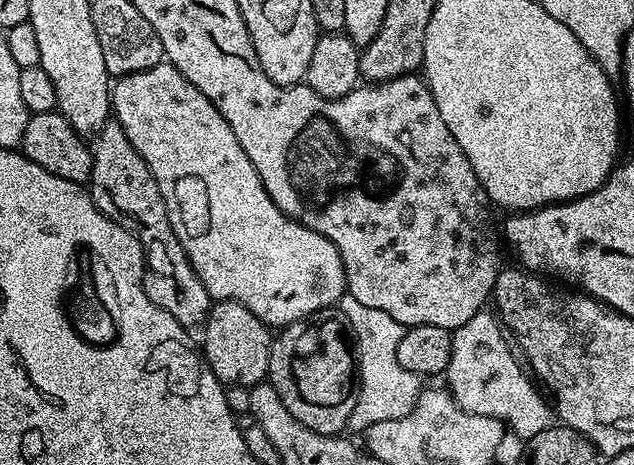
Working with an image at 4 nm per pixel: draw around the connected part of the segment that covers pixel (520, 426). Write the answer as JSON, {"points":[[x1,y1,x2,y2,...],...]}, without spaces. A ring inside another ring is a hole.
{"points":[[490,311,472,315,468,323,453,330,452,359,448,359,444,385,464,411,472,415,488,415,501,421,513,436,515,433,521,439,529,439,550,428,552,409,538,394,535,382,527,375,523,362,516,356,508,337,506,342,505,336,499,318]]}

